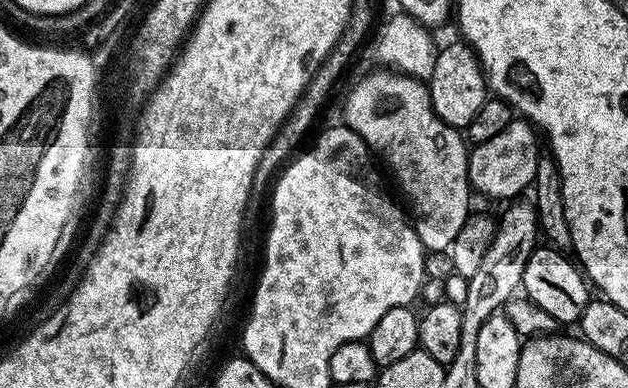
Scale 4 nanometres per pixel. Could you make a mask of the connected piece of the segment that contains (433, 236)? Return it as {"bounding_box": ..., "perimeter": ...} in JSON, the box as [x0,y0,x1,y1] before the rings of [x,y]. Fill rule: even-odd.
{"bounding_box":[342,68,473,252],"perimeter":[[[375,68],[372,74],[367,74],[355,87],[351,90],[351,95],[347,98],[347,103],[343,106],[342,121],[352,130],[361,136],[361,140],[365,140],[365,144],[370,148],[372,155],[377,156],[378,161],[391,169],[393,177],[399,181],[399,186],[403,189],[405,197],[411,201],[411,206],[419,215],[414,215],[413,225],[415,228],[415,235],[421,240],[424,251],[431,252],[431,250],[443,250],[443,252],[450,251],[453,240],[457,236],[457,232],[461,232],[461,224],[465,224],[465,220],[472,213],[471,198],[473,199],[473,191],[471,183],[467,180],[467,156],[469,153],[468,143],[465,141],[464,135],[460,133],[456,127],[445,124],[437,116],[437,112],[431,107],[431,91],[420,79],[411,78],[407,74],[400,74],[390,68]]]}

